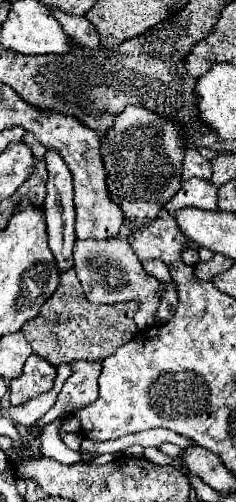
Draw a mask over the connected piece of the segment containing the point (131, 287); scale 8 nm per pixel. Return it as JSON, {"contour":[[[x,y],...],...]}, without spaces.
{"contour":[[[113,237],[111,241],[77,241],[73,247],[73,259],[75,259],[73,269],[91,303],[115,305],[123,301],[135,301],[139,305],[135,313],[137,329],[147,329],[155,325],[155,315],[161,305],[159,279],[155,279],[143,269],[125,237]]]}

